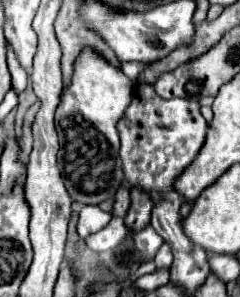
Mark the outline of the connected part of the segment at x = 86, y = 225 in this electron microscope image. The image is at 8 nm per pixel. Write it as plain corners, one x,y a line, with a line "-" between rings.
84,206
79,213
77,233
82,239
85,239
90,234
102,230
110,222
110,218
112,216
104,210
100,210
98,206

